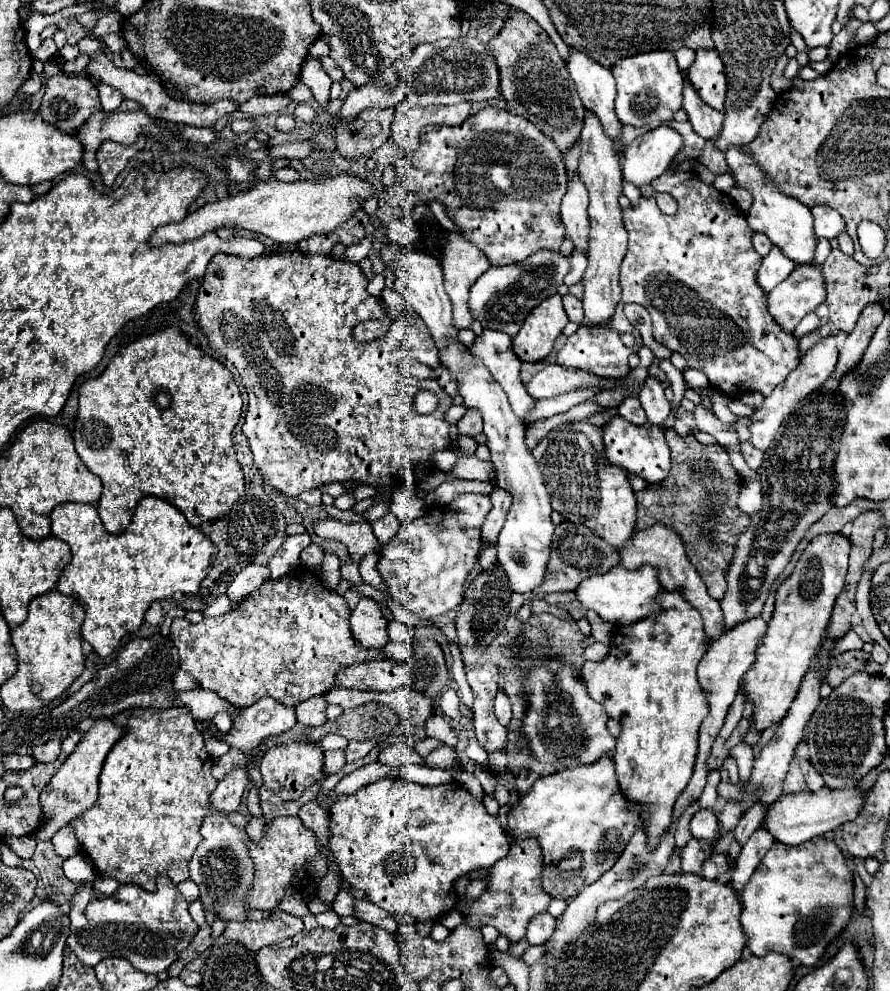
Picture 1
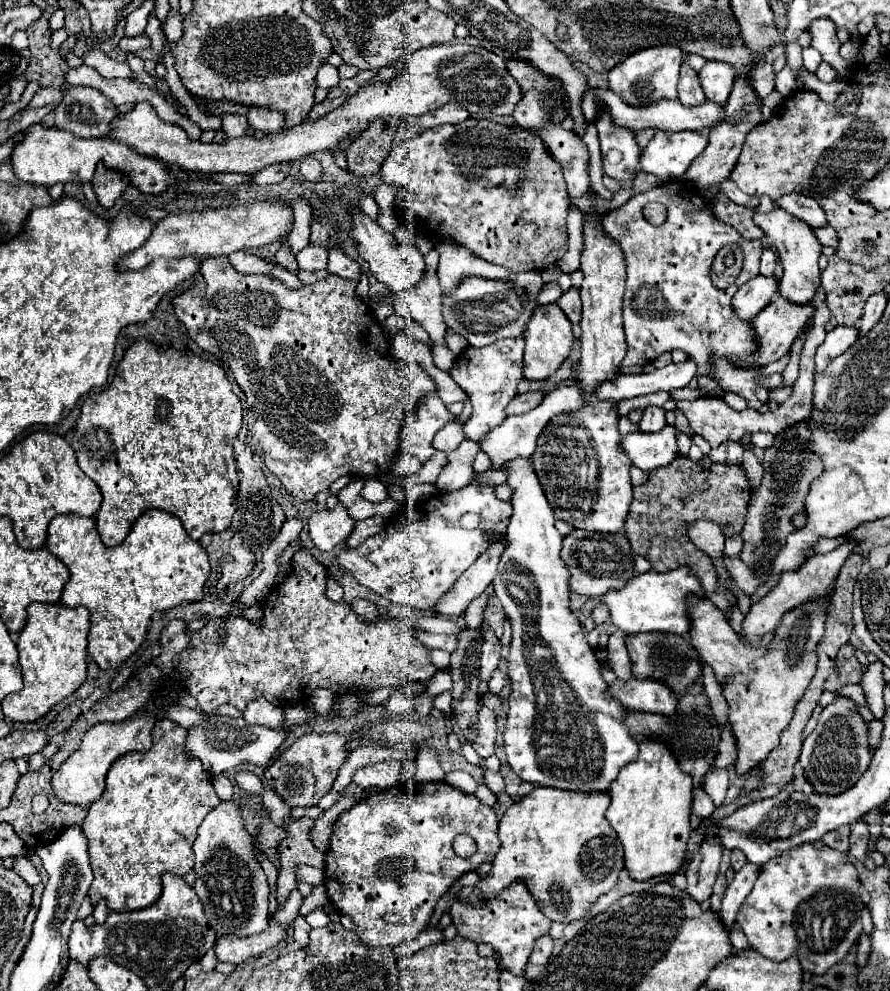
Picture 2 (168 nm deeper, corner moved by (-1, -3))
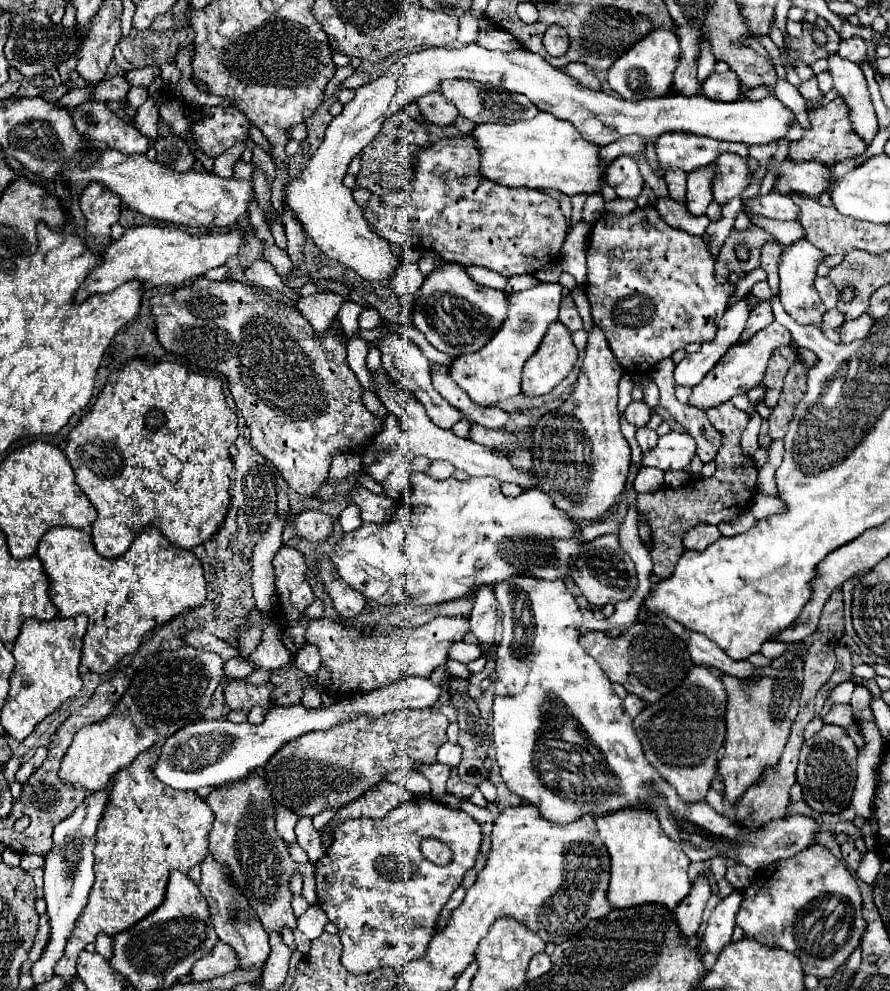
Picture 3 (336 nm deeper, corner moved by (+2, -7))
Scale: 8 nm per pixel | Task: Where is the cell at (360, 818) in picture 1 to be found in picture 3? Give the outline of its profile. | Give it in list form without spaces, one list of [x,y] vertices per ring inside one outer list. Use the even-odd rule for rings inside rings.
[[[414,796],[412,800],[392,808],[382,820],[352,818],[336,824],[332,846],[316,862],[316,892],[318,906],[326,912],[330,922],[338,926],[338,936],[344,946],[340,958],[342,966],[348,972],[370,972],[380,966],[400,968],[422,956],[434,934],[442,906],[460,886],[464,874],[474,868],[480,844],[480,824],[464,810],[454,810],[432,796]],[[424,838],[436,838],[444,842],[454,854],[452,862],[448,866],[436,866],[428,862],[420,852],[420,842]]]

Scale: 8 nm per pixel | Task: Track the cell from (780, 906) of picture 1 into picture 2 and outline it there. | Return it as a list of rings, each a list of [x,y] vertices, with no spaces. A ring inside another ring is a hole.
[[[821,840],[803,844],[761,866],[759,878],[737,914],[737,922],[745,932],[749,946],[763,956],[779,962],[795,954],[801,960],[803,970],[811,974],[825,974],[833,964],[847,956],[849,948],[861,936],[863,900],[859,896],[859,886],[857,870],[845,852],[825,846]]]

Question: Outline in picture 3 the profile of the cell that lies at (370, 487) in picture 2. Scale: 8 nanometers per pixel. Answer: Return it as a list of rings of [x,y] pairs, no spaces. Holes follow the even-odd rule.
[[[306,510],[306,512],[298,514],[294,520],[290,520],[290,524],[284,528],[282,538],[284,538],[284,542],[290,540],[296,530],[302,538],[322,544],[332,538],[332,534],[334,534],[332,526],[334,526],[334,518],[330,514],[322,514],[318,510]]]

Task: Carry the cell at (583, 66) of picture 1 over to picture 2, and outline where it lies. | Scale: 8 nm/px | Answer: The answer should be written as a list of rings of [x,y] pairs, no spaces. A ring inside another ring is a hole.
[[[601,114],[595,126],[601,140],[603,172],[619,182],[633,180],[641,172],[641,148],[637,146],[635,136],[625,128],[615,126],[607,114]]]

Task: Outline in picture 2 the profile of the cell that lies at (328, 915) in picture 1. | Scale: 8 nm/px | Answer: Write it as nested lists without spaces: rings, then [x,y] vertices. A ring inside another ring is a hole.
[[[319,906],[317,910],[313,910],[311,914],[307,914],[305,916],[305,920],[307,920],[307,924],[311,926],[311,928],[319,928],[319,926],[327,926],[331,920],[329,920],[329,914],[323,910],[323,906]]]

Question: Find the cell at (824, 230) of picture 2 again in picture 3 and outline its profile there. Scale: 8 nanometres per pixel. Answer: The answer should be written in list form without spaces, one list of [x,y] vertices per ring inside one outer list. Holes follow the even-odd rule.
[[[748,214],[748,218],[758,224],[760,228],[764,228],[768,234],[772,234],[780,244],[792,244],[800,238],[804,238],[806,230],[802,228],[802,224],[796,220],[796,222],[776,222],[776,220],[770,220],[770,218],[762,218],[762,216],[756,216],[756,214]]]

